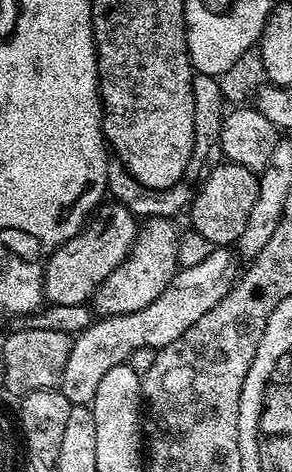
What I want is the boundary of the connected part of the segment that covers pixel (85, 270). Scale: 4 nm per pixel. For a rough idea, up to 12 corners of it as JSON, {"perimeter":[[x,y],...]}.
{"perimeter":[[103,202],[51,253],[50,305],[93,300],[138,240],[122,203]]}

